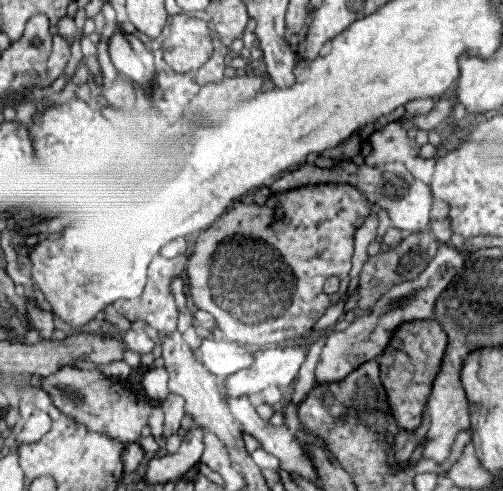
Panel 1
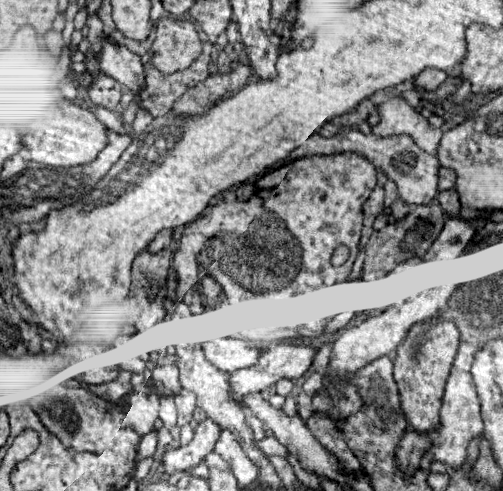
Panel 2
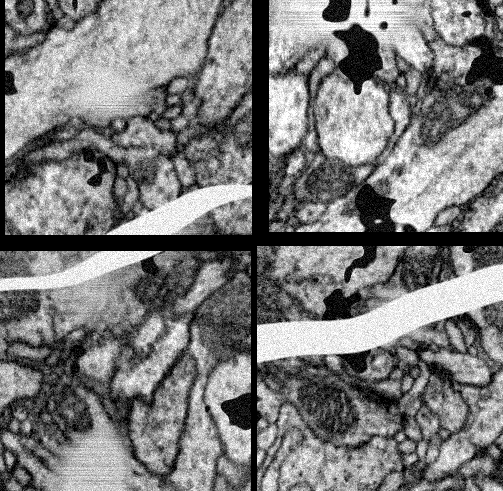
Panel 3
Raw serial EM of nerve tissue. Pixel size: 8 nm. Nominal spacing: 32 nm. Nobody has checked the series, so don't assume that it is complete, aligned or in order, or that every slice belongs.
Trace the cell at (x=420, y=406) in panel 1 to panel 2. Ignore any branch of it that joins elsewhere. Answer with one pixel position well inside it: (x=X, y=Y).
(x=424, y=362)

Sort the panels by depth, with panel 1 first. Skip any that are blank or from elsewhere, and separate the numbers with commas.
1, 2, 3

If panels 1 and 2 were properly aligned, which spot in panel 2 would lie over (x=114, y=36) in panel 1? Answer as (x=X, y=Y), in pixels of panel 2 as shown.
(x=101, y=43)

